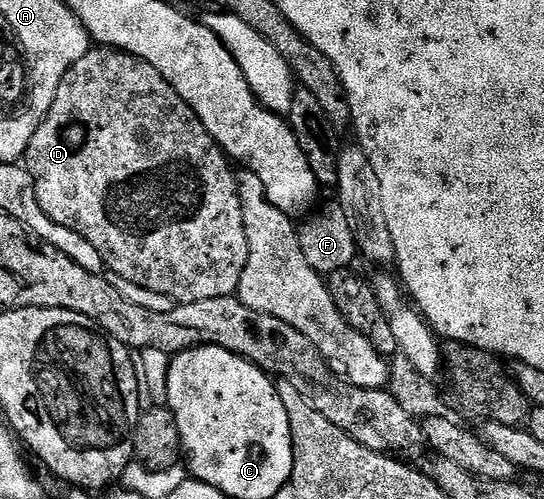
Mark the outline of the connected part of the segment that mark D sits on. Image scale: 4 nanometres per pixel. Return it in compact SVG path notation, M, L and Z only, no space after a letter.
M90 47L89 53L79 58L79 62L75 62L75 66L71 66L67 74L61 77L59 90L51 102L51 110L31 138L23 157L23 164L31 184L33 180L33 192L37 195L38 206L59 227L82 236L97 251L98 258L106 264L104 267L108 271L127 278L135 286L158 291L159 294L167 295L174 302L182 304L199 302L203 298L234 295L242 272L246 269L245 255L249 251L236 173L234 169L231 170L232 165L220 146L213 141L211 134L207 134L203 122L199 122L195 110L191 110L191 106L187 106L187 102L179 98L179 94L170 86L167 78L163 78L163 74L159 74L155 66L143 62L143 58L133 56L130 52L121 52L118 48Z

